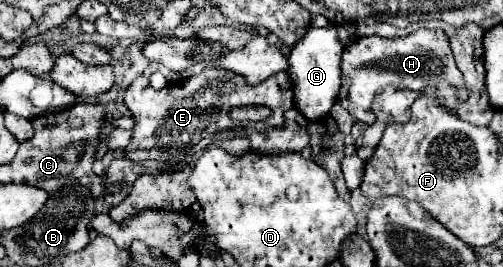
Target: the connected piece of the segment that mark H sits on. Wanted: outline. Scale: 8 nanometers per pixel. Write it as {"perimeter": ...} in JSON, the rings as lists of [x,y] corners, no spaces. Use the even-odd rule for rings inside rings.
{"perimeter":[[[418,29],[406,37],[398,39],[382,39],[382,37],[362,37],[356,43],[346,45],[344,55],[342,55],[342,85],[338,93],[338,101],[348,109],[354,119],[370,125],[374,123],[374,115],[368,115],[368,109],[374,101],[374,93],[384,87],[384,85],[394,85],[400,89],[412,89],[412,91],[422,91],[430,85],[436,85],[438,81],[450,81],[460,99],[466,99],[468,93],[464,91],[464,81],[462,73],[456,66],[454,55],[448,49],[448,44],[436,45],[437,38],[447,38],[446,34],[437,29],[433,33],[429,29]],[[435,33],[438,35],[436,36]],[[433,40],[435,40],[435,43]],[[346,89],[346,91],[344,91]]]}

